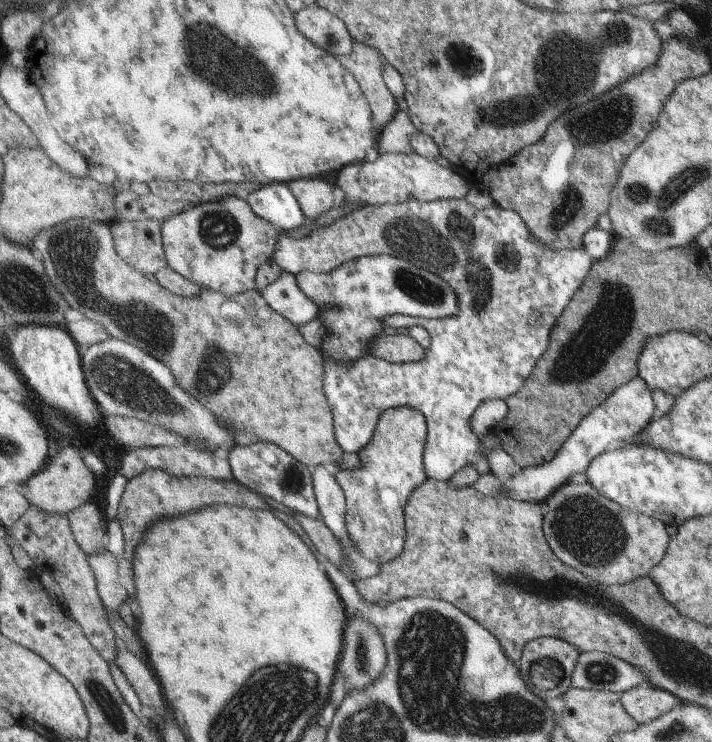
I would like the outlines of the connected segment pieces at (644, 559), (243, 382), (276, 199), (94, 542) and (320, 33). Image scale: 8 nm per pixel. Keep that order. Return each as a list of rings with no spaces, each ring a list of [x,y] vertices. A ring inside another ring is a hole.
[[[588,482],[582,484],[564,483],[559,489],[556,489],[548,496],[542,505],[546,508],[544,515],[544,532],[550,541],[550,547],[554,550],[555,555],[559,557],[560,560],[563,560],[564,564],[572,565],[572,568],[576,568],[577,571],[583,572],[586,576],[591,576],[600,585],[624,585],[632,582],[634,579],[651,576],[654,568],[658,566],[669,553],[671,537],[667,533],[668,527],[663,521],[656,520],[656,517],[629,511],[621,507],[619,504],[612,502],[608,497],[601,495],[592,485],[588,484]]]
[[[72,219],[60,223],[40,231],[35,238],[35,246],[47,264],[46,272],[71,302],[71,306],[90,320],[105,325],[112,338],[144,344],[148,352],[164,356],[164,360],[176,368],[180,384],[184,380],[184,384],[188,384],[188,388],[192,388],[192,392],[196,392],[205,405],[216,408],[216,412],[224,412],[224,417],[219,418],[219,421],[225,425],[232,423],[237,428],[238,444],[270,441],[287,449],[296,460],[312,467],[324,464],[334,472],[343,470],[340,460],[345,452],[336,440],[333,412],[324,390],[324,358],[314,345],[308,344],[291,320],[272,308],[258,289],[239,295],[208,289],[196,299],[178,296],[159,281],[150,280],[146,274],[128,264],[118,254],[115,244],[110,224],[90,219]]]
[[[272,184],[256,190],[248,202],[254,212],[274,223],[280,231],[287,232],[302,225],[306,218],[288,184]]]
[[[90,502],[69,515],[79,545],[89,554],[99,553],[108,546],[108,522],[102,518],[100,508]]]
[[[314,4],[296,13],[297,26],[304,36],[328,50],[334,56],[352,52],[352,38],[344,21],[328,9]]]

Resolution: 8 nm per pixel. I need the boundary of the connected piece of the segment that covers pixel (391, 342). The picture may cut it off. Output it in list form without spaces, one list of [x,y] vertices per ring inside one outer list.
[[[405,335],[380,336],[373,341],[369,354],[397,365],[425,359],[425,349],[413,337]]]

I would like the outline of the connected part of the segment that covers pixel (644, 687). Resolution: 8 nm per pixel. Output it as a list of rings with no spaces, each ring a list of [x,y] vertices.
[[[648,682],[623,692],[621,700],[623,707],[640,725],[652,723],[682,703],[675,693],[656,688]]]

